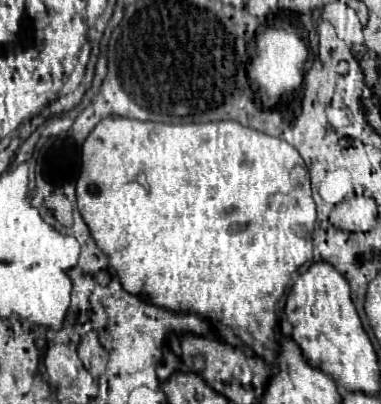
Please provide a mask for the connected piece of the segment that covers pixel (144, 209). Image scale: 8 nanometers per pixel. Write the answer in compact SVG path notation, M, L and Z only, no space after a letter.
M106 117L106 119L102 119L102 121L94 127L94 131L88 135L88 139L86 139L84 147L82 147L82 173L80 173L78 183L76 183L76 197L78 197L78 209L80 209L82 217L84 217L84 221L88 223L90 233L92 233L92 237L94 237L94 241L96 241L96 245L108 255L110 267L118 273L120 283L122 283L122 287L124 287L128 293L138 295L138 297L142 297L146 303L152 303L152 305L162 307L162 309L168 309L168 311L172 311L172 313L194 313L194 315L210 317L212 321L218 321L218 323L222 323L222 325L234 329L234 333L236 333L246 345L250 345L250 347L254 349L254 353L256 353L260 359L264 359L268 365L272 365L272 367L276 365L276 357L278 357L278 349L280 349L278 339L276 339L276 337L278 337L278 335L276 335L276 305L278 305L280 297L282 297L284 291L286 291L286 285L288 285L288 281L290 281L290 275L292 275L294 271L298 271L306 261L312 259L312 231L314 231L314 221L316 221L316 205L314 205L312 191L310 191L308 167L306 167L306 163L302 161L300 153L298 153L290 143L286 143L286 141L282 141L282 139L276 139L276 137L270 137L270 135L264 135L264 133L258 133L258 131L254 131L254 129L248 129L248 127L244 127L244 125L236 123L236 121L170 125L170 123L152 123L152 121L144 123L144 121L136 121L136 119L126 119L126 117Z

